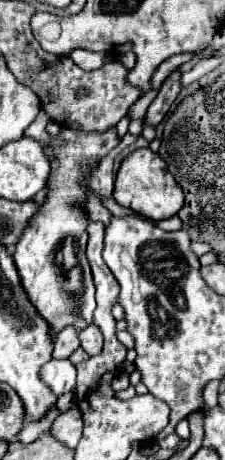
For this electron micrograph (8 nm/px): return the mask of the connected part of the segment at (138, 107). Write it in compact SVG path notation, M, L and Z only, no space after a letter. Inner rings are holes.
M151 89L148 93L142 94L139 97L138 101L136 101L129 109L128 114L131 121L145 117L147 109L158 94L158 91L159 90L157 89Z

